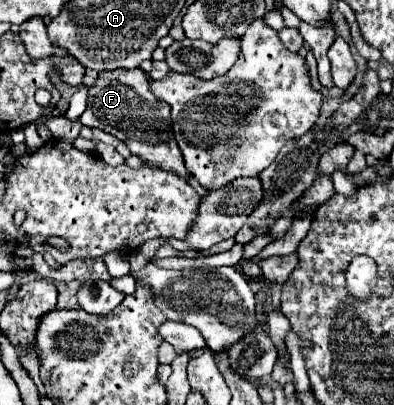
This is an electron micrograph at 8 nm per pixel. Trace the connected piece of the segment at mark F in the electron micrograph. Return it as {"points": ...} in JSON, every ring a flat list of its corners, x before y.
{"points":[[116,68,100,72,96,82,88,88,88,102,80,122,90,128,102,128,104,132,120,138,126,142,132,154,144,158,144,162,150,166,174,170,182,178,188,176,188,170,182,162,182,152,174,140,170,106,152,94,150,76,144,70]]}

